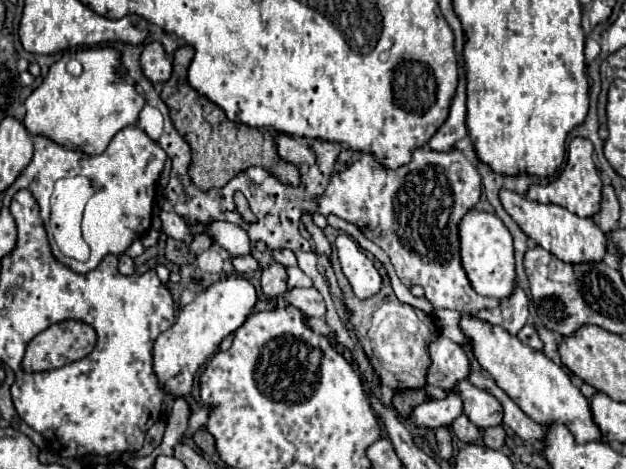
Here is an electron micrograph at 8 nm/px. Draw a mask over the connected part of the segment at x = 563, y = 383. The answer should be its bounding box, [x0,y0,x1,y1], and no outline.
[459,314,601,444]

